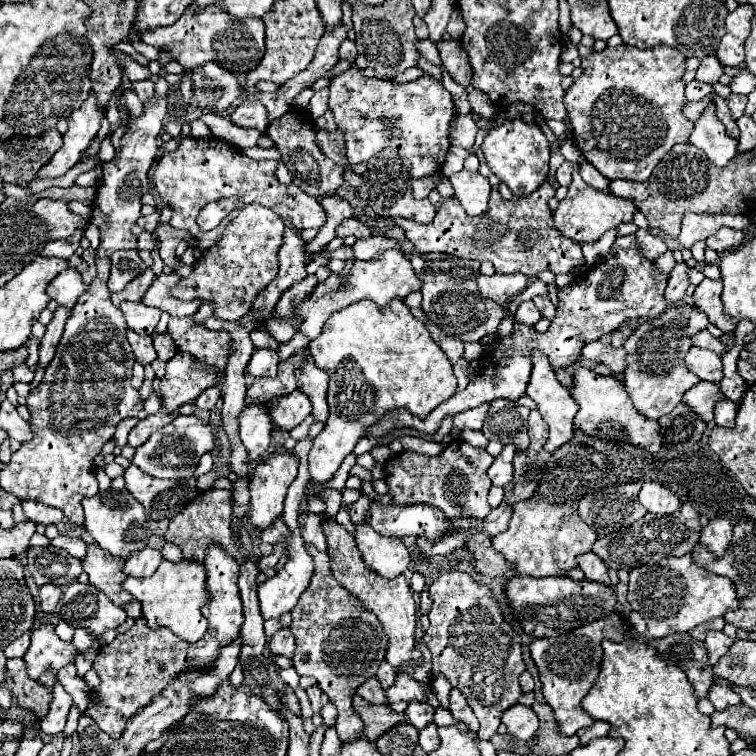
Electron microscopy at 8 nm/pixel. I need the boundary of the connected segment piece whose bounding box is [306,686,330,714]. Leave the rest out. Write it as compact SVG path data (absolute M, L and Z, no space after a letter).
M310 686L310 688L306 690L306 694L308 694L310 704L312 704L312 710L314 710L316 714L322 710L322 706L324 706L324 704L328 704L328 702L330 702L330 700L328 700L328 696L326 696L318 686Z

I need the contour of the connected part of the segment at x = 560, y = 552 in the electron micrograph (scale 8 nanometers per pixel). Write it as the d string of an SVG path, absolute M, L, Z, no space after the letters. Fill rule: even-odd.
M544 498L516 502L506 532L492 538L492 546L500 552L516 576L566 576L576 568L576 558L590 552L596 542L594 530L566 504L550 504Z

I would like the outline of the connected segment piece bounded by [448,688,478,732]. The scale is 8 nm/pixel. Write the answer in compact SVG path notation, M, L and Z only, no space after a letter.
M452 688L452 692L450 692L450 708L448 710L454 718L462 720L470 730L474 730L474 732L478 730L478 718L474 716L472 708L468 706L462 692L458 692L458 688Z

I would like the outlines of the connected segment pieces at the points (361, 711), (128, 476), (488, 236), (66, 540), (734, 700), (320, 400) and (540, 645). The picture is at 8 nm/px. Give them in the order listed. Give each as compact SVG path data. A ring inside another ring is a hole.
M354 694L354 710L358 710L358 716L364 722L364 738L370 742L374 742L384 730L392 728L394 724L408 722L406 714L396 714L390 706L368 704L358 694Z
M130 464L124 472L124 480L126 480L126 488L128 492L146 508L146 520L148 520L148 528L152 530L152 534L156 536L164 536L168 522L182 510L186 508L186 504L190 504L190 500L194 500L198 496L198 486L196 486L196 478L190 480L158 480L152 478L148 474L144 474L138 466Z
M548 180L534 190L530 196L520 196L504 200L498 190L492 190L488 200L488 210L482 216L470 218L464 214L462 204L456 198L448 198L440 204L434 220L426 226L396 218L394 222L404 228L406 238L416 246L418 252L446 252L458 258L470 258L478 262L492 262L498 274L522 272L528 278L538 276L544 270L554 274L568 274L578 264L584 262L582 246L558 232L552 222L552 212L548 210L548 200L554 196L554 188ZM510 236L510 244L508 244Z
M58 534L50 544L52 546L58 546L58 548L64 548L66 552L70 552L72 556L76 556L80 560L86 556L86 542L80 540L80 538L70 538L70 536Z
M712 684L708 692L708 700L714 704L716 710L724 710L728 706L736 706L740 702L740 696L728 686L728 684Z
M310 358L304 368L296 372L298 388L310 396L312 400L312 416L318 422L328 420L328 404L326 404L326 390L328 390L328 374L320 370L314 360Z
M614 612L602 620L596 620L592 624L584 624L562 636L534 638L534 642L530 644L530 654L532 654L532 660L540 674L544 698L554 710L554 718L560 726L560 734L574 736L580 728L586 728L594 722L594 718L584 712L580 702L588 694L588 690L594 686L594 682L600 674L602 656L604 656L602 640L622 642L626 638L638 640L638 634L634 632L634 626L618 612Z

